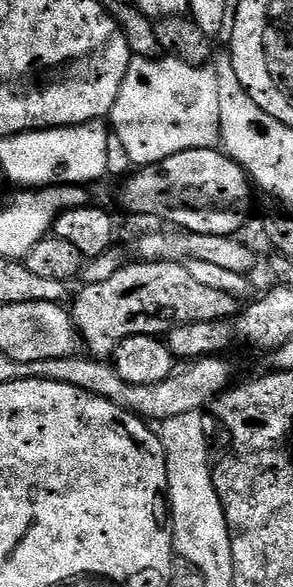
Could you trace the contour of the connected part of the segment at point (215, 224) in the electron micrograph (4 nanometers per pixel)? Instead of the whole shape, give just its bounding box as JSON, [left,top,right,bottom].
[124,147,254,236]

